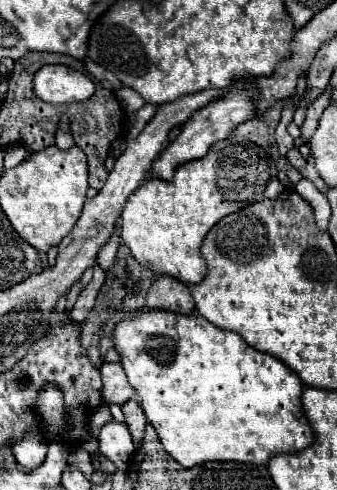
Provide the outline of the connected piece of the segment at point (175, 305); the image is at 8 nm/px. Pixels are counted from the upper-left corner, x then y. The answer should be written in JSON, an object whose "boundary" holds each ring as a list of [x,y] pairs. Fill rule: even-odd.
{"boundary":[[[159,276],[151,284],[147,306],[149,310],[167,310],[175,314],[191,314],[195,308],[189,286],[171,276]]]}

